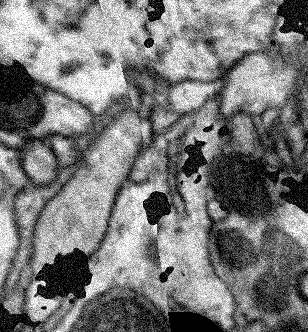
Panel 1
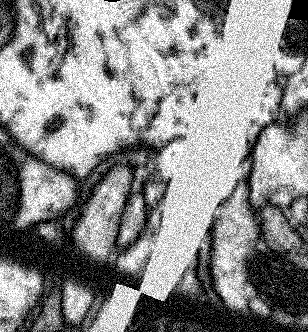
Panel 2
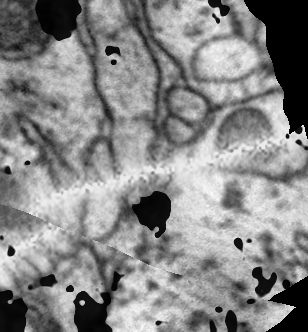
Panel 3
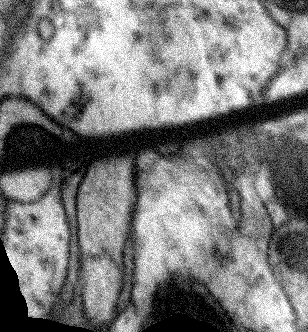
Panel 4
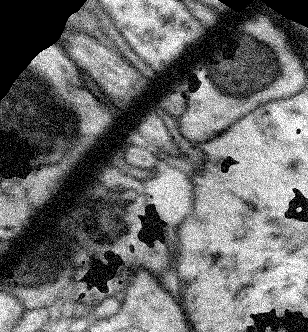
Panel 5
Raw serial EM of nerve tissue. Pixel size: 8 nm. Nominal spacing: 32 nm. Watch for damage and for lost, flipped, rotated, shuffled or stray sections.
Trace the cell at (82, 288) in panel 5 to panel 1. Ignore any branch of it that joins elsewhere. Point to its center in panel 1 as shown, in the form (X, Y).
(241, 137)

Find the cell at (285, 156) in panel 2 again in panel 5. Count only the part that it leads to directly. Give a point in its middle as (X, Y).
(155, 316)

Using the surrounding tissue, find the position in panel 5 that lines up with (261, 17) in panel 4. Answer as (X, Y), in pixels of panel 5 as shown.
(234, 326)

